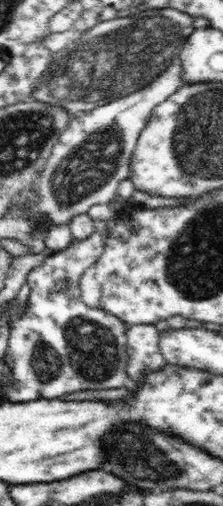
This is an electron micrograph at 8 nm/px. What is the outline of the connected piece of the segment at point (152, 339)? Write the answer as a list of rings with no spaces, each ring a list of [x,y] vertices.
[[[135,323],[127,325],[126,373],[139,385],[143,383],[145,371],[161,369],[166,366],[166,360],[160,351],[159,331],[155,325]]]

